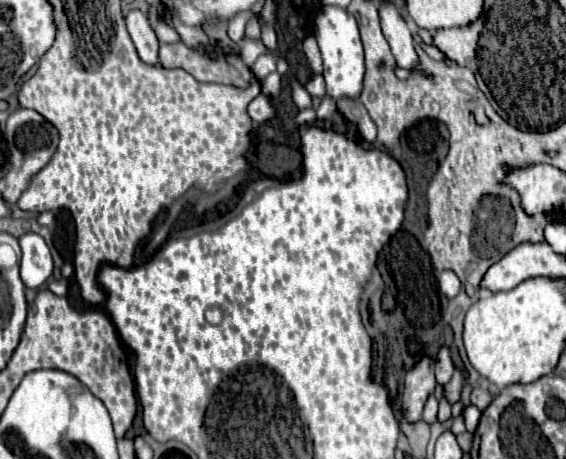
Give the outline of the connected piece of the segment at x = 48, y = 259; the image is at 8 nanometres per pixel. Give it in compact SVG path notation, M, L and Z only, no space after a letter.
M26 233L20 237L20 277L26 287L38 289L52 275L52 255L46 241L38 233Z

